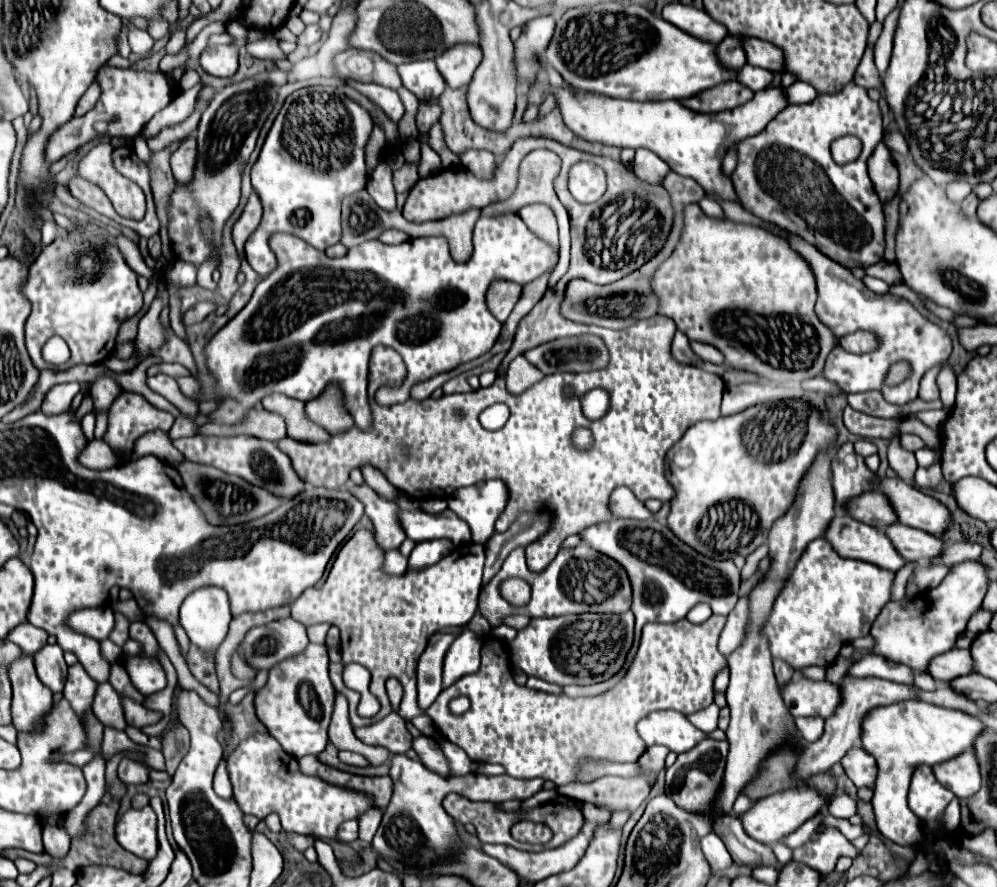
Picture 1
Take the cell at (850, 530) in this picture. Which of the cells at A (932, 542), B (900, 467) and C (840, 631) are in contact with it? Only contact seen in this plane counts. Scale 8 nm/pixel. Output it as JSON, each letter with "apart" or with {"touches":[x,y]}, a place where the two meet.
{"A":{"touches":[894,546]},"B":"apart","C":{"touches":[855,558]}}

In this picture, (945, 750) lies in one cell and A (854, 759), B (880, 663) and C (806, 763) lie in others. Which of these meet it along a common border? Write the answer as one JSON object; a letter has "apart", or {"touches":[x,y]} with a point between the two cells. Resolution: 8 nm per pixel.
{"A":{"touches":[874,762]},"B":"apart","C":{"touches":[878,707]}}

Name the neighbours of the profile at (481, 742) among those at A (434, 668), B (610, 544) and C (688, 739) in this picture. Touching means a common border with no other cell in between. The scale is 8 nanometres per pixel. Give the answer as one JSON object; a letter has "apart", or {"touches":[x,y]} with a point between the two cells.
{"A":{"touches":[435,700]},"B":{"touches":[664,622]},"C":{"touches":[647,715]}}

